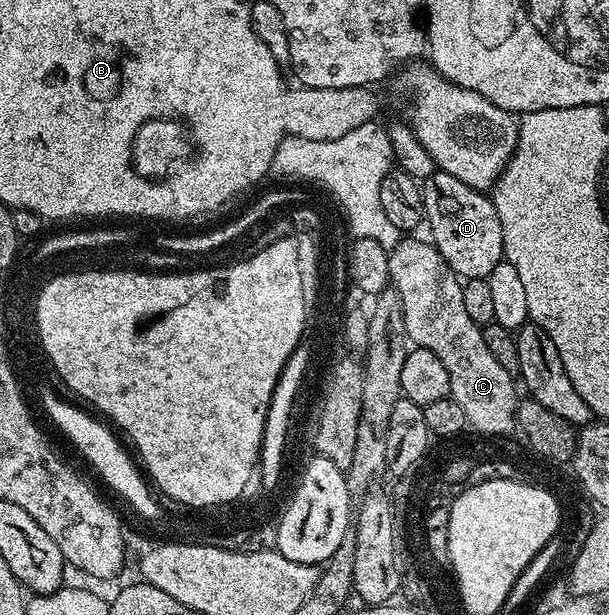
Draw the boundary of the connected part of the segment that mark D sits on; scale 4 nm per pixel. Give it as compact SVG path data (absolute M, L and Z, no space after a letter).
M434 170L421 183L425 223L433 236L431 242L447 261L449 268L462 280L488 279L491 269L503 262L503 225L492 198L471 185L463 185L459 177Z

